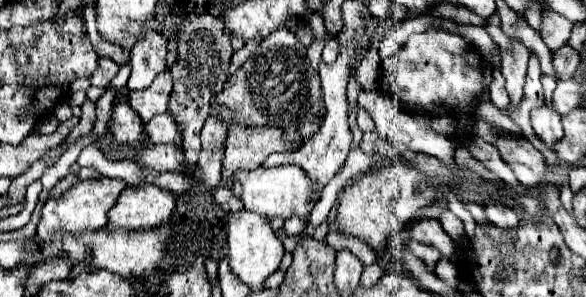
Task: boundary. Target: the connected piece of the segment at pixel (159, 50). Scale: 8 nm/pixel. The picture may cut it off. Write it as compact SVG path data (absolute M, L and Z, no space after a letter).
M149 32L141 44L133 46L131 52L131 78L127 86L131 90L141 90L147 88L155 76L161 72L167 72L167 40L163 36L157 36L155 32Z

